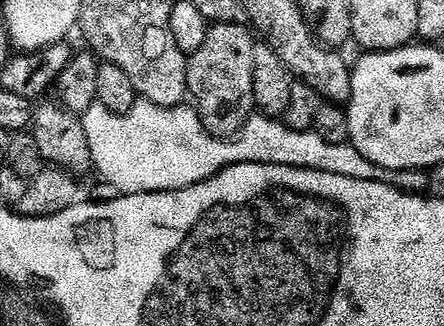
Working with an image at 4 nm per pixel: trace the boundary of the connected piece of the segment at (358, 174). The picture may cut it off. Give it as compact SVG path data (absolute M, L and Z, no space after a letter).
M137 101L124 115L116 115L106 105L96 102L93 107L86 109L82 116L86 129L86 141L90 145L92 166L112 187L117 187L117 192L125 195L156 195L159 191L181 191L190 189L199 183L212 179L227 167L239 163L265 163L266 165L282 165L283 167L305 167L311 171L325 171L334 173L338 177L350 177L358 181L374 181L382 185L390 185L408 195L424 193L428 190L428 177L424 171L406 169L382 169L374 165L351 142L342 145L330 145L318 137L318 133L310 131L295 131L290 129L279 118L253 113L244 123L240 134L230 139L219 139L206 130L200 120L195 106L181 105L178 107L159 107L153 103Z

